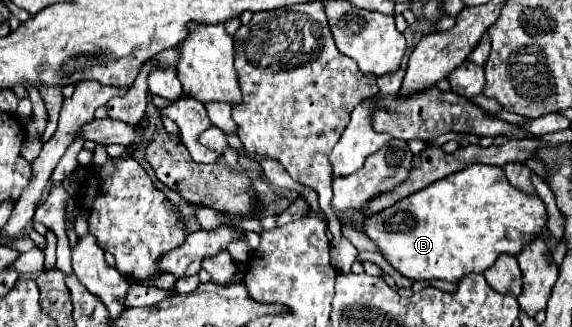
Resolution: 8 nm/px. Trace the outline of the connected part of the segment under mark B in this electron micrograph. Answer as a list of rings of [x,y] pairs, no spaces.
[[[470,165],[438,183],[416,191],[414,195],[394,203],[392,207],[368,217],[364,221],[364,233],[380,247],[384,257],[394,265],[404,277],[418,279],[444,279],[458,283],[464,275],[476,271],[484,273],[498,255],[518,255],[526,243],[542,237],[542,231],[548,223],[548,213],[544,201],[536,193],[526,193],[510,185],[502,167],[490,165]]]

